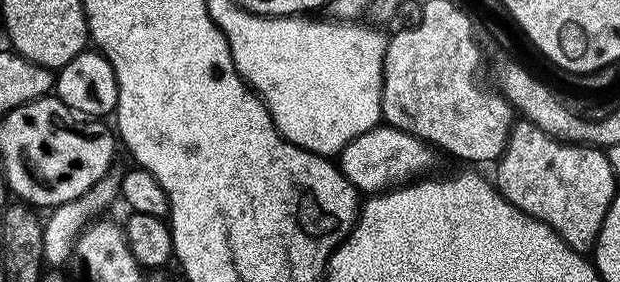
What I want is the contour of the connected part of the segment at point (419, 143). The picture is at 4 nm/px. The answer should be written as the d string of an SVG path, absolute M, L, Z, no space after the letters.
M379 125L348 141L348 145L338 152L336 162L346 180L357 187L359 192L381 193L425 176L426 151L428 144L423 139L389 125Z

